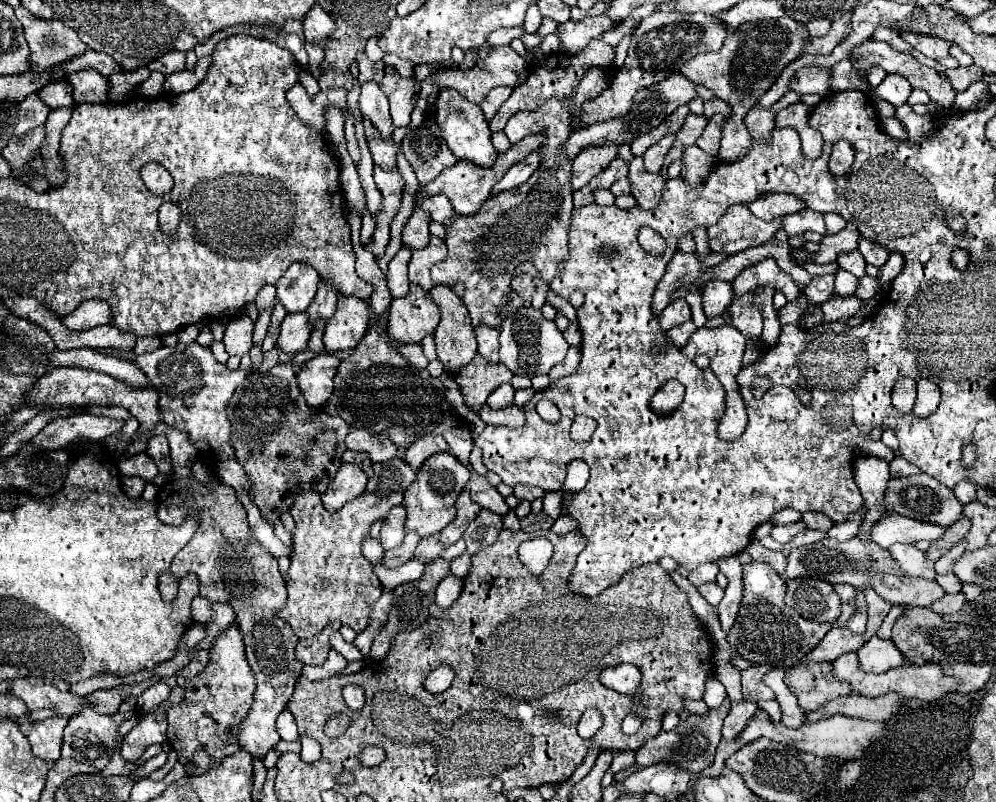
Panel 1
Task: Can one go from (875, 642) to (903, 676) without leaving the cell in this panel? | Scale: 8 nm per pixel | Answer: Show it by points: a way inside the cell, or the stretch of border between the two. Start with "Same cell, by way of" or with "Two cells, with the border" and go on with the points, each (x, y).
Two cells, with the border (857, 653), (859, 668), (866, 673), (880, 674), (887, 672), (887, 670), (904, 666), (907, 662)

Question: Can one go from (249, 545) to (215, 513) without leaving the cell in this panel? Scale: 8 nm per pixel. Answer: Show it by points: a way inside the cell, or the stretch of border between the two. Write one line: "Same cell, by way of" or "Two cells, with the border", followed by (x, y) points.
Same cell, by way of (238, 525)

